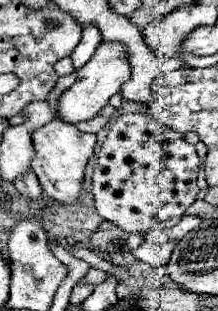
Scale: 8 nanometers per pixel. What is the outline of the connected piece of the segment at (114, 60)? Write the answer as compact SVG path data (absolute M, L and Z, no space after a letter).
M100 44L94 56L78 70L78 80L60 96L56 118L68 124L78 124L94 118L108 104L110 96L120 92L120 86L128 78L130 66L126 66L126 60L122 60L122 44Z

